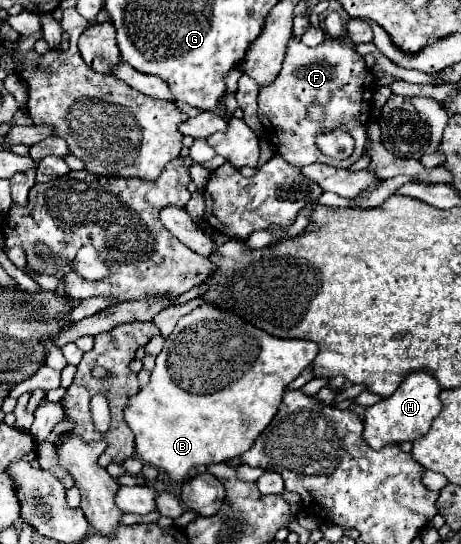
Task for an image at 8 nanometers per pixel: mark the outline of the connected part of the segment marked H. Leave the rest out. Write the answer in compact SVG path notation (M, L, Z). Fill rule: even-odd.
M424 371L408 375L402 385L386 399L378 401L376 405L370 405L364 413L364 439L372 449L380 449L388 443L402 443L402 441L414 441L420 439L430 431L432 421L442 411L440 401L440 385Z

